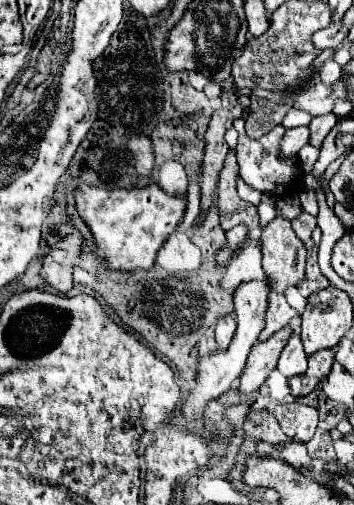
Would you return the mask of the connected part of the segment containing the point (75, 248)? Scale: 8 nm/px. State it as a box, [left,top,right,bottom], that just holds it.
[42,230,84,294]

